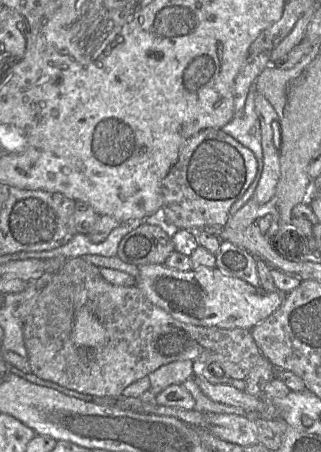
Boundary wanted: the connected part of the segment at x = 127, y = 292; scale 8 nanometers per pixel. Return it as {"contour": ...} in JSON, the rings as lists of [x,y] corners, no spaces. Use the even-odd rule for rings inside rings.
{"contour":[[[80,257],[66,260],[51,281],[18,308],[18,317],[23,322],[23,339],[31,373],[67,389],[97,397],[119,397],[130,384],[148,376],[163,365],[182,360],[215,364],[220,366],[229,378],[245,380],[263,356],[250,330],[182,323],[151,303],[136,286],[125,287],[109,283],[101,276],[100,268]],[[82,308],[89,308],[104,327],[107,333],[105,345],[88,348],[73,342],[71,331],[74,319]]]}

